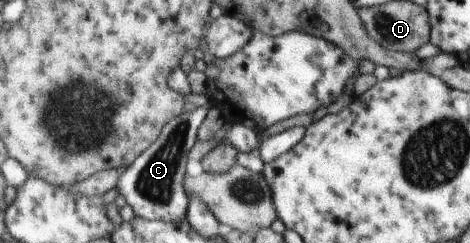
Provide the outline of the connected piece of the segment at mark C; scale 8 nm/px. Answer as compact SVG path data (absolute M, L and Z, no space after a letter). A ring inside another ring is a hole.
M199 106L192 112L183 112L166 123L159 139L121 173L118 193L125 197L126 203L133 207L137 216L174 224L187 220L190 206L190 197L184 186L187 159L189 151L199 141L198 131L207 119L210 109L211 107Z

